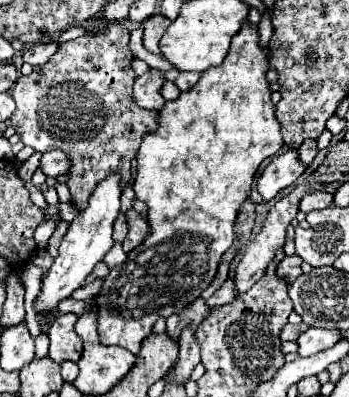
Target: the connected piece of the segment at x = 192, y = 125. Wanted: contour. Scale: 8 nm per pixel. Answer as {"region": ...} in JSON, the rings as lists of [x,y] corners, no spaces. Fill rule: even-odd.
{"region":[[[245,24],[231,40],[231,48],[229,48],[229,54],[227,58],[223,60],[223,64],[219,64],[217,68],[209,68],[201,74],[199,82],[187,90],[187,92],[181,92],[181,96],[177,100],[169,100],[165,102],[165,106],[161,108],[161,118],[159,118],[159,128],[155,132],[149,132],[145,134],[143,142],[141,142],[141,148],[139,148],[139,166],[137,166],[137,180],[133,184],[133,190],[135,190],[135,198],[145,202],[147,206],[147,224],[149,224],[149,234],[147,238],[127,254],[127,260],[115,268],[109,270],[109,274],[103,278],[103,286],[101,286],[101,292],[95,296],[95,306],[97,306],[97,332],[99,332],[99,338],[105,346],[121,346],[133,354],[137,354],[141,350],[141,342],[151,334],[151,328],[155,324],[155,320],[159,316],[173,316],[173,314],[179,314],[181,310],[185,310],[193,300],[197,300],[201,296],[201,292],[211,284],[211,280],[215,278],[217,274],[217,266],[221,262],[221,256],[231,248],[233,240],[235,240],[235,220],[237,220],[237,214],[243,206],[243,202],[249,198],[249,192],[251,192],[251,182],[253,182],[253,176],[257,174],[259,170],[259,164],[273,156],[275,152],[279,152],[285,142],[281,138],[281,132],[279,132],[279,122],[275,120],[275,106],[271,102],[271,90],[269,90],[269,82],[265,80],[265,72],[269,70],[269,64],[267,64],[267,50],[261,50],[259,48],[259,34],[257,34],[257,26],[253,24]]]}

